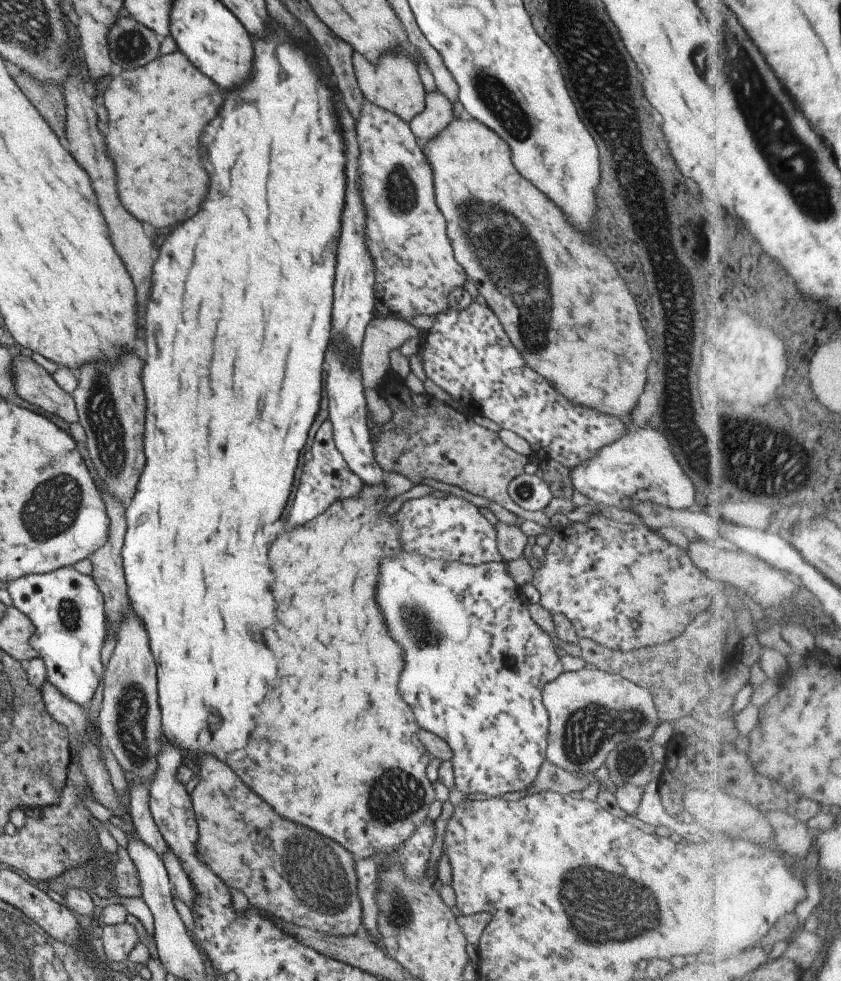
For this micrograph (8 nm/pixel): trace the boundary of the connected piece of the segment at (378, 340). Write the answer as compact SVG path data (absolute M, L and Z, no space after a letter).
M392 316L373 317L365 328L359 367L363 387L380 391L386 382L391 368L389 354L391 350L400 349L409 338L418 337L419 330L407 321Z

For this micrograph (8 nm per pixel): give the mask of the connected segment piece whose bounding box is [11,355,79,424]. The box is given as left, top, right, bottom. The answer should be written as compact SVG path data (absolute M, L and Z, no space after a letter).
M28 356L13 358L11 374L17 395L32 405L66 420L78 422L79 416L72 394L64 391L51 374Z

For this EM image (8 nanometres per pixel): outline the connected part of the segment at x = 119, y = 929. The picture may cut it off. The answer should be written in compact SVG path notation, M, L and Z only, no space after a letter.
M128 921L117 925L102 924L102 942L108 960L126 962L132 949L140 942L138 932Z

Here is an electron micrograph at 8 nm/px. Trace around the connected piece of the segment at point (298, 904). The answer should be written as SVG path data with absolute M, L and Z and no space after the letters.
M205 754L203 757L198 757L198 760L194 762L196 762L200 768L199 770L201 770L200 780L198 784L196 784L191 796L193 811L197 818L197 825L199 826L197 853L216 873L216 876L219 876L224 881L224 884L227 884L228 888L236 888L236 890L243 892L246 898L248 898L250 906L262 909L270 914L275 920L282 919L288 925L306 927L307 929L312 929L319 933L332 936L350 936L363 931L363 908L357 887L357 876L355 873L356 859L353 857L353 854L335 840L326 838L324 835L320 836L318 832L314 832L314 830L310 830L310 828L292 824L290 820L278 816L278 814L274 812L274 808L270 808L268 804L264 804L264 800L262 800L258 794L254 794L254 792L252 792L252 790L250 790L250 788L230 770L230 768L228 768L228 766L224 766L222 762L218 762L213 756Z

